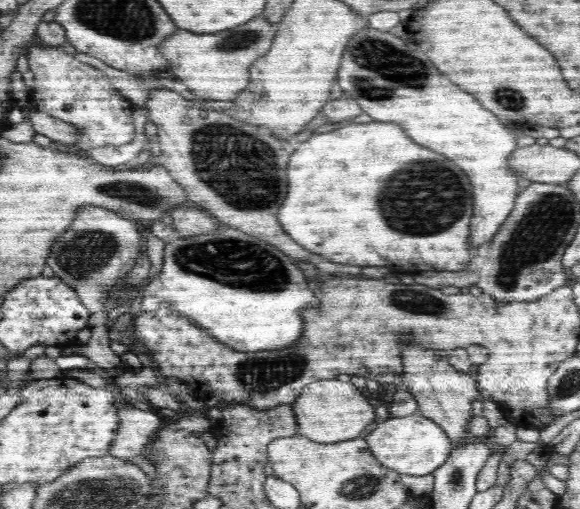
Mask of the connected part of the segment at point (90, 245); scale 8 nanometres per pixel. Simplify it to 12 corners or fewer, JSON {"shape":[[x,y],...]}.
{"shape":[[78,209],[47,265],[90,310],[79,353],[114,378],[105,301],[143,248],[132,219]]}

